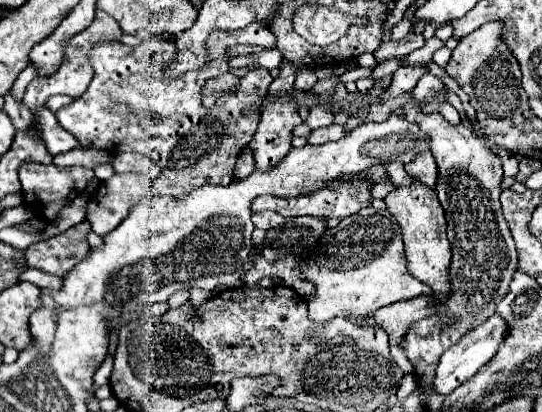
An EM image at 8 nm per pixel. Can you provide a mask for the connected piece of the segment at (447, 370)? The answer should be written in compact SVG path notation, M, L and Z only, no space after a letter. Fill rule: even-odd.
M496 313L490 319L486 319L482 325L478 325L476 329L466 333L456 345L452 345L440 357L440 363L438 363L436 375L434 375L434 383L430 385L432 393L438 393L438 395L452 393L458 385L462 385L466 379L470 379L482 365L486 365L486 361L490 361L490 357L494 357L494 353L498 351L498 345L504 341L504 337L506 337L506 321L500 321Z

